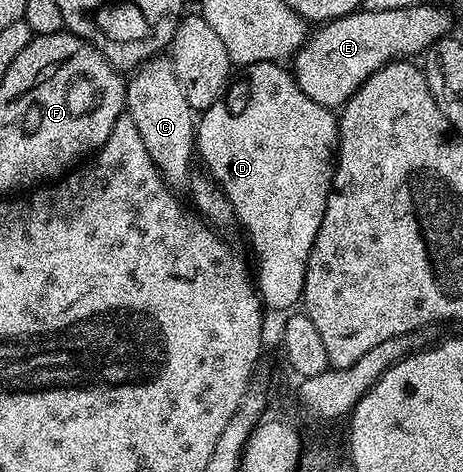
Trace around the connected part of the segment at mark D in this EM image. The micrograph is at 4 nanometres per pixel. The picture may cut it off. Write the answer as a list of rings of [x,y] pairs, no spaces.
[[[260,61],[248,66],[249,73],[249,98],[245,106],[238,113],[232,113],[225,106],[224,100],[219,100],[209,109],[200,114],[195,125],[195,153],[202,161],[204,172],[208,173],[219,188],[227,195],[231,203],[233,213],[237,216],[240,228],[249,236],[253,249],[257,252],[257,269],[255,265],[255,288],[261,298],[261,304],[266,310],[289,309],[293,304],[300,302],[305,296],[305,276],[307,275],[307,259],[311,255],[311,247],[315,243],[315,235],[319,235],[319,223],[323,223],[323,211],[327,207],[327,195],[333,182],[333,170],[335,168],[335,150],[337,148],[337,122],[334,110],[315,103],[315,99],[307,99],[303,91],[298,87],[297,80],[293,78],[292,72],[284,64],[275,61]]]

